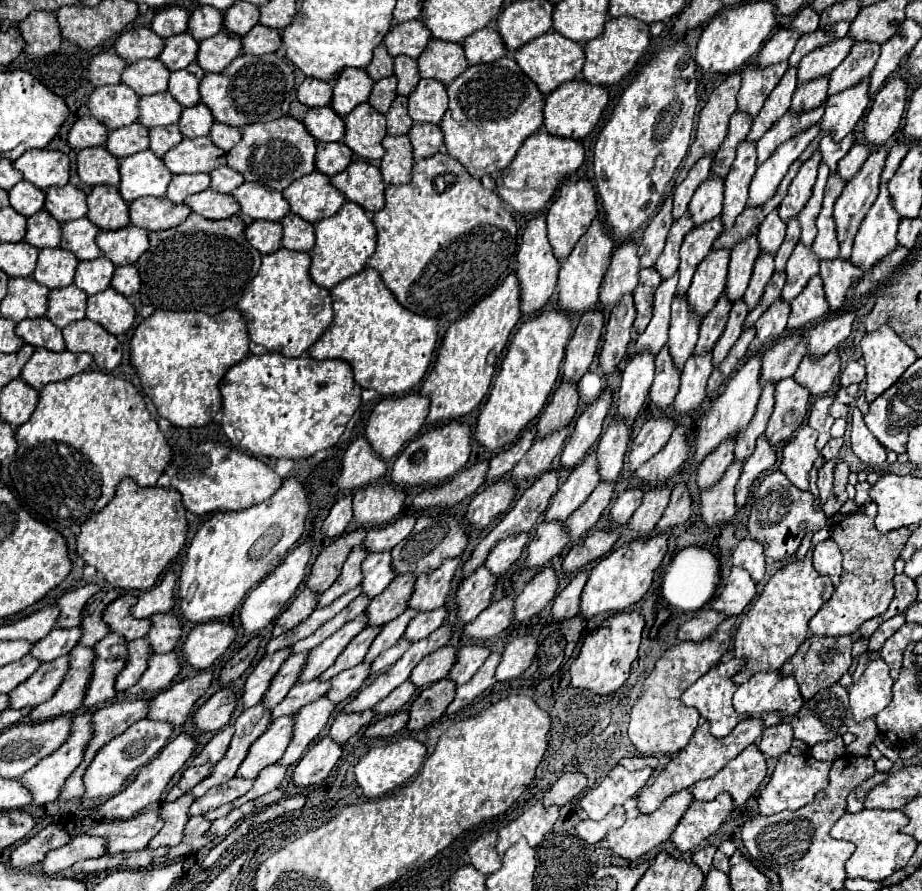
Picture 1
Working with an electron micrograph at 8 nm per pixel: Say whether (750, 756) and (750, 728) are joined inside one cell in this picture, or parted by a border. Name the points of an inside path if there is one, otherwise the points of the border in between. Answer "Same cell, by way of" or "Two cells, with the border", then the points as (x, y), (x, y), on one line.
Two cells, with the border (691, 789), (699, 781), (714, 777), (725, 765), (729, 764), (729, 761), (738, 757), (745, 747), (758, 744)

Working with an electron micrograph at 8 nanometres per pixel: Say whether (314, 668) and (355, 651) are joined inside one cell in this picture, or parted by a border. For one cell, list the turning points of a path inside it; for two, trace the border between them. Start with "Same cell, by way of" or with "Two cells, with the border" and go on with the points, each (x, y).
Two cells, with the border (319, 678), (331, 665), (335, 664), (337, 657), (345, 650), (345, 647), (368, 626)

